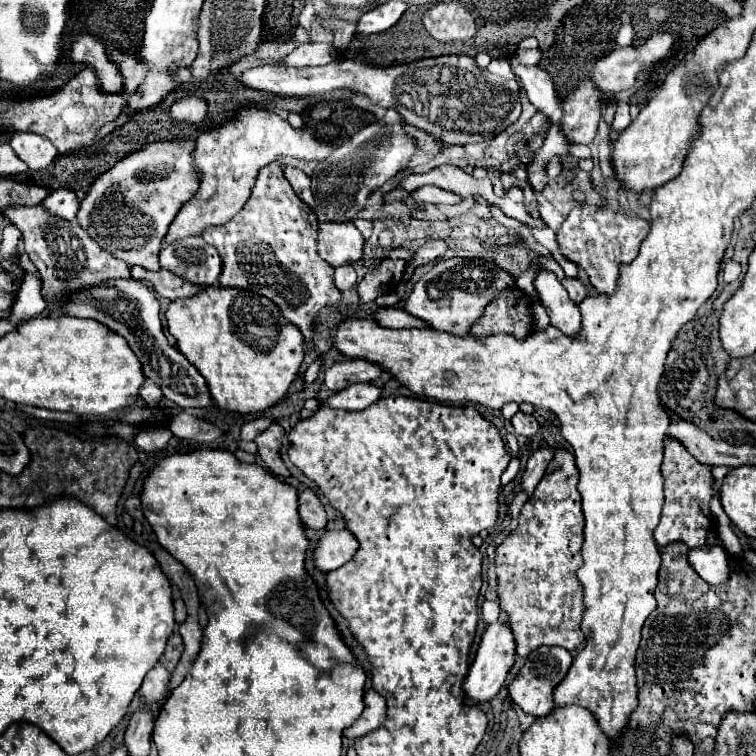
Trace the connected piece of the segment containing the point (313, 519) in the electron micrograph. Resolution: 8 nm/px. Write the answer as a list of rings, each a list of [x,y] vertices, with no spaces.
[[[307,488],[299,494],[299,514],[301,514],[301,520],[309,528],[325,528],[327,526],[327,512],[311,488]]]

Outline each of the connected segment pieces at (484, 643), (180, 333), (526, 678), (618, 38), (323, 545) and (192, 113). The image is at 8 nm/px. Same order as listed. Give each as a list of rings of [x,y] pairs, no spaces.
[[[501,622],[489,624],[485,628],[483,636],[481,636],[477,654],[475,654],[475,658],[473,658],[471,666],[469,666],[469,672],[467,672],[465,680],[463,680],[465,696],[475,704],[489,702],[499,692],[499,688],[503,686],[503,682],[507,678],[507,672],[513,666],[513,658],[515,658],[515,642],[513,642],[513,634],[511,634],[509,626],[501,624]]]
[[[207,286],[191,298],[173,300],[165,312],[177,348],[205,376],[221,412],[251,414],[277,404],[303,362],[303,334],[269,298],[241,288]]]
[[[539,646],[535,648],[525,664],[521,666],[519,674],[515,676],[515,680],[509,684],[509,696],[527,712],[527,714],[533,714],[537,718],[541,716],[547,716],[555,706],[553,706],[553,700],[551,700],[551,692],[553,692],[553,686],[557,682],[561,682],[561,678],[567,674],[569,666],[571,666],[573,658],[571,658],[571,652],[561,648],[561,646]]]
[[[631,23],[621,25],[615,35],[615,44],[618,47],[629,46],[633,43],[635,36],[634,27]]]
[[[349,530],[327,532],[315,550],[315,566],[323,572],[331,572],[349,562],[357,550],[359,542]]]
[[[187,96],[187,98],[181,98],[181,100],[173,102],[171,108],[169,108],[169,114],[177,122],[201,124],[203,120],[207,120],[209,108],[207,108],[207,102],[203,98],[199,98],[199,96]]]

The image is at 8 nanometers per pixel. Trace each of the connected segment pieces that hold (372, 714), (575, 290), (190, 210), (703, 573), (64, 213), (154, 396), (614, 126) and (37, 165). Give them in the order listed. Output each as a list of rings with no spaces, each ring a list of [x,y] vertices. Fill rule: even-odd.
[[[367,690],[363,714],[357,718],[357,722],[353,726],[343,730],[343,736],[347,736],[349,740],[355,740],[355,738],[361,738],[361,736],[377,730],[383,724],[385,714],[387,714],[385,698],[381,694],[377,694],[375,690]]]
[[[563,278],[563,286],[569,292],[569,298],[579,304],[587,296],[587,286],[581,282],[581,278]]]
[[[255,108],[239,110],[237,118],[233,118],[233,122],[225,122],[225,126],[219,126],[217,130],[205,132],[197,138],[197,148],[193,152],[193,160],[195,160],[197,174],[199,174],[199,190],[193,194],[193,198],[189,202],[185,202],[181,206],[181,210],[177,212],[175,220],[171,222],[171,226],[167,230],[167,236],[163,238],[163,244],[175,242],[175,240],[187,238],[187,236],[201,236],[205,228],[227,224],[245,206],[259,170],[263,166],[271,164],[273,160],[277,160],[279,156],[293,156],[293,158],[299,158],[299,160],[317,160],[319,162],[319,160],[327,158],[333,152],[333,148],[337,148],[339,144],[341,142],[337,142],[337,144],[317,142],[307,130],[305,132],[293,130],[287,120],[279,118],[271,110],[255,110]]]
[[[719,544],[705,546],[701,550],[689,550],[689,564],[711,586],[725,584],[731,574],[731,562]]]
[[[59,188],[59,190],[53,190],[43,202],[41,206],[57,216],[57,218],[65,218],[65,220],[71,220],[75,218],[77,210],[79,210],[79,200],[75,196],[73,190],[67,190],[67,188]]]
[[[145,382],[145,388],[141,388],[141,398],[145,400],[145,404],[147,406],[151,406],[151,408],[155,408],[157,404],[159,404],[159,400],[161,400],[161,388],[155,384],[155,382]]]
[[[619,102],[619,104],[617,104],[617,112],[615,112],[615,116],[613,116],[613,122],[611,122],[611,130],[621,132],[621,130],[625,130],[629,124],[631,124],[629,104],[627,104],[627,102]]]
[[[13,132],[9,144],[29,166],[29,170],[41,170],[49,166],[57,156],[57,148],[47,138],[41,138],[33,132]]]

